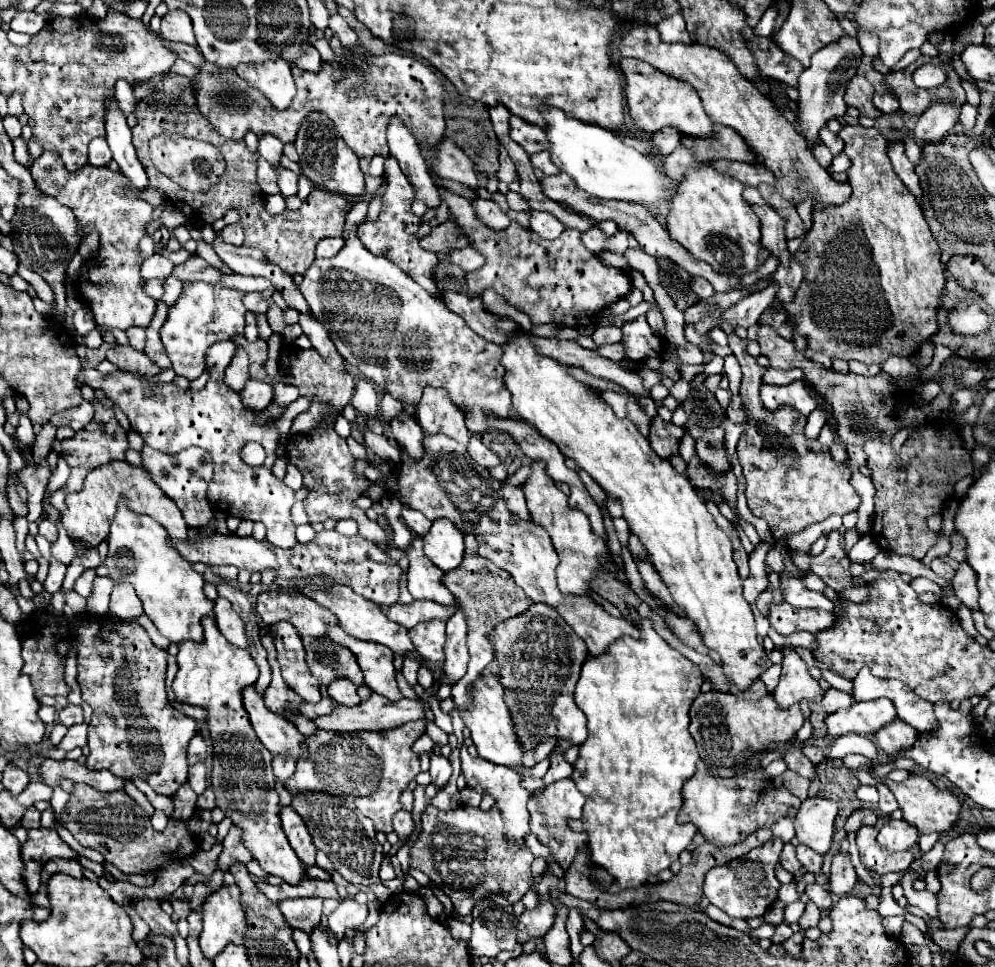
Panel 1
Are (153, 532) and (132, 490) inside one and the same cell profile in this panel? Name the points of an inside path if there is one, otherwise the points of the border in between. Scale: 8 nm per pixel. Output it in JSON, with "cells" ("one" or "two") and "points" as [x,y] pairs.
{"cells":"two","points":[[108,541],[111,521],[116,515],[118,502],[123,497],[128,501],[129,509],[132,509],[135,513],[148,515],[165,527],[170,539]]}

